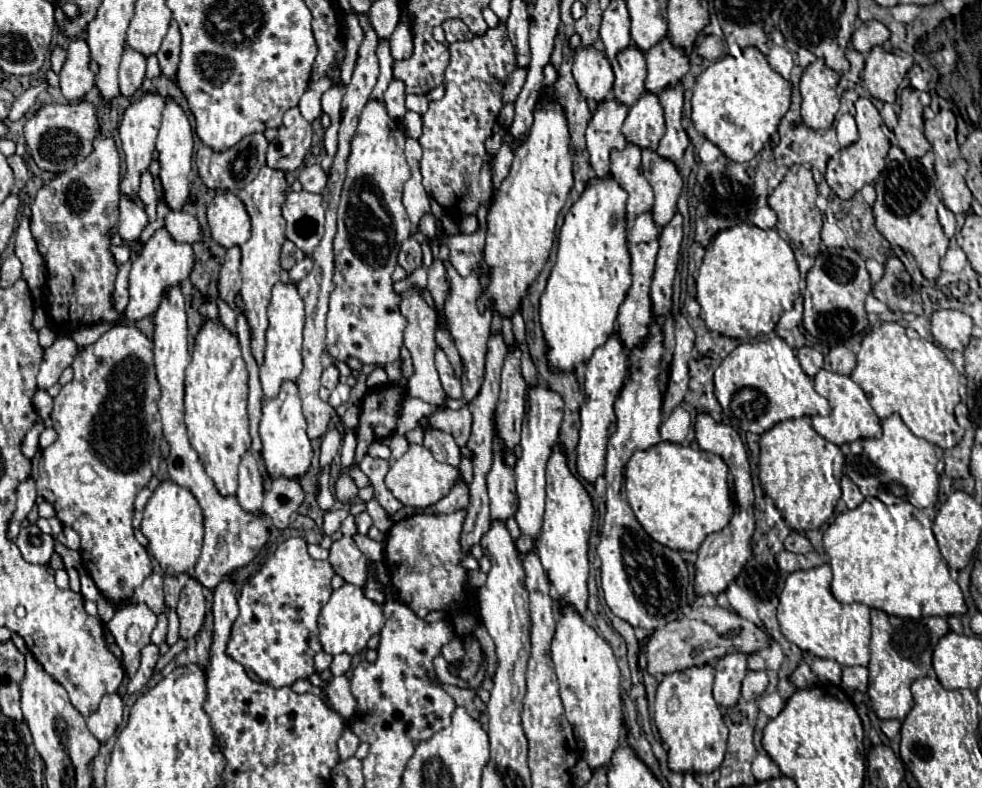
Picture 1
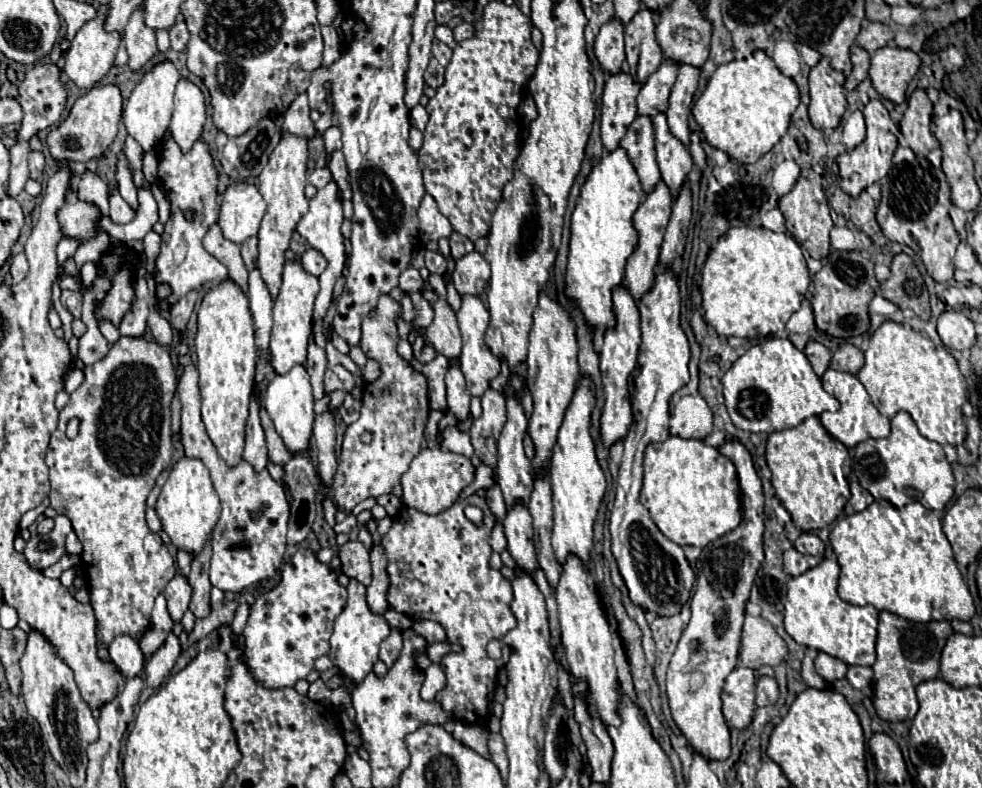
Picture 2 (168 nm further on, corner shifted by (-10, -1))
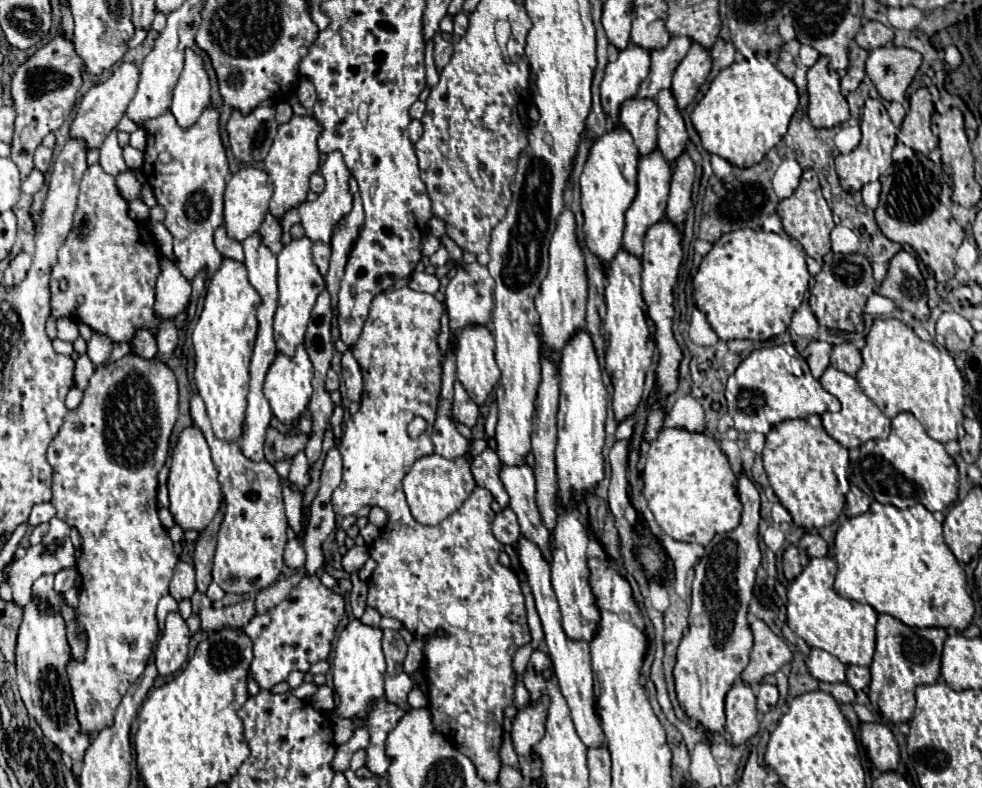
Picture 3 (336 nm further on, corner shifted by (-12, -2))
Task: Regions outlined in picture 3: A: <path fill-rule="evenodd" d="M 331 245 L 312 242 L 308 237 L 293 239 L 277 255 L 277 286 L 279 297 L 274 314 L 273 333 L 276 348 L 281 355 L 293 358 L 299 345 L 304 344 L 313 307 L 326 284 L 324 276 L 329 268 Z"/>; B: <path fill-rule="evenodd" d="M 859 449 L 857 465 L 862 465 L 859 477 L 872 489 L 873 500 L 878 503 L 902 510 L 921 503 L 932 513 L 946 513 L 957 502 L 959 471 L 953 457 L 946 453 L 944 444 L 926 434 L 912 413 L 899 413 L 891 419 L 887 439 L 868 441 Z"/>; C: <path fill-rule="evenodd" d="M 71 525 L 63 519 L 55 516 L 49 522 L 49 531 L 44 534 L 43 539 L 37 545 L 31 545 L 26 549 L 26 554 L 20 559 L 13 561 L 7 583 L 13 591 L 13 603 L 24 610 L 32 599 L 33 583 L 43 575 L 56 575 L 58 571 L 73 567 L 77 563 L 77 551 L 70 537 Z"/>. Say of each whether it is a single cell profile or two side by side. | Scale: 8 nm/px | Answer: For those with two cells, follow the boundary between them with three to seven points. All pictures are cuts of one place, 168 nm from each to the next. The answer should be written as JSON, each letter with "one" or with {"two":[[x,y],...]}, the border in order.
{"A":{"two":[[313,242],[310,249],[312,262],[323,276]]},"B":"one","C":"one"}

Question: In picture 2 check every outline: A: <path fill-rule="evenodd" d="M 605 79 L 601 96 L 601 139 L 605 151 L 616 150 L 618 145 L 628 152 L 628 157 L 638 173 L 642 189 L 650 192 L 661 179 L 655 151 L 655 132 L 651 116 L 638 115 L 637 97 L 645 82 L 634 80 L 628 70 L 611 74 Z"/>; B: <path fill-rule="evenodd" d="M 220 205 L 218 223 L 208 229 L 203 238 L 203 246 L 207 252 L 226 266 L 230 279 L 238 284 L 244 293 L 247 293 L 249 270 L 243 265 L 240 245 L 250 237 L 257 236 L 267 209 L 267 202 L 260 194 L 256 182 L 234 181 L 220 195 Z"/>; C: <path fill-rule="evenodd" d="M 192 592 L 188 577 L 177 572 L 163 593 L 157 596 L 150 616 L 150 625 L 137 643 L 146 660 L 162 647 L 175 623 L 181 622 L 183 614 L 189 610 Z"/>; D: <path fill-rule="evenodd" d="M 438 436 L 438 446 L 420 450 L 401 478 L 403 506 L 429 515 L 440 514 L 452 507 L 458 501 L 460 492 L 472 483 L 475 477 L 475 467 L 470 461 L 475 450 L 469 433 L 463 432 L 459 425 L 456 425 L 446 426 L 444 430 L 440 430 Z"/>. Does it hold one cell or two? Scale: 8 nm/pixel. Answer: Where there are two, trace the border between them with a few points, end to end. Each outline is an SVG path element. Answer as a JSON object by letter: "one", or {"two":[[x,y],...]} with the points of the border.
{"A":{"two":[[639,115],[629,124],[619,144]]},"B":{"two":[[217,223],[221,233],[239,245]]},"C":{"two":[[163,593],[170,618],[174,623]]},"D":{"two":[[437,447],[453,452],[469,457]]}}

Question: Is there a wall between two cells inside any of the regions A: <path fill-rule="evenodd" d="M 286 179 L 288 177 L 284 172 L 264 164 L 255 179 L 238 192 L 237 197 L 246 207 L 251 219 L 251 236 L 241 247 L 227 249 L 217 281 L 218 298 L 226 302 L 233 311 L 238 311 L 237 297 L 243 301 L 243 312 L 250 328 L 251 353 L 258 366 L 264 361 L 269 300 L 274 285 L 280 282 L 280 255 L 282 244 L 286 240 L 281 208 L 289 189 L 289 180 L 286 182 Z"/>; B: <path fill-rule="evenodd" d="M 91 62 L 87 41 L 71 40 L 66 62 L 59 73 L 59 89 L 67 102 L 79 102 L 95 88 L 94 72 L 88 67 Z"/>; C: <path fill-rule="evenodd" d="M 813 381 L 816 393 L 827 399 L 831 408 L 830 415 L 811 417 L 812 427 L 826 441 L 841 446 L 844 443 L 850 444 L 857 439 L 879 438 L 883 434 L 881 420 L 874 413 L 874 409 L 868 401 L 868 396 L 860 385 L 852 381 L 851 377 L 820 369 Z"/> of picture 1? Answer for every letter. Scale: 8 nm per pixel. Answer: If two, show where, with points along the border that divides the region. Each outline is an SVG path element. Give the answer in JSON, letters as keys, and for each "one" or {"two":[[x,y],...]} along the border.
{"A":{"two":[[239,247],[240,261],[238,270],[241,281],[239,295]]},"B":"one","C":"one"}

